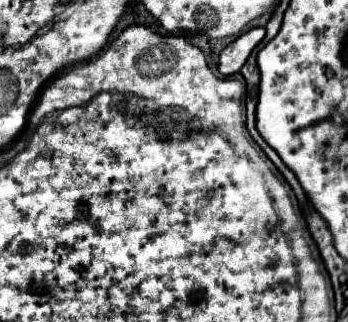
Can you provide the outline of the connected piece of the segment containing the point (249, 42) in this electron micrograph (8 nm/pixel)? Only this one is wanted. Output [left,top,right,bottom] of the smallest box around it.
[219,28,265,76]

